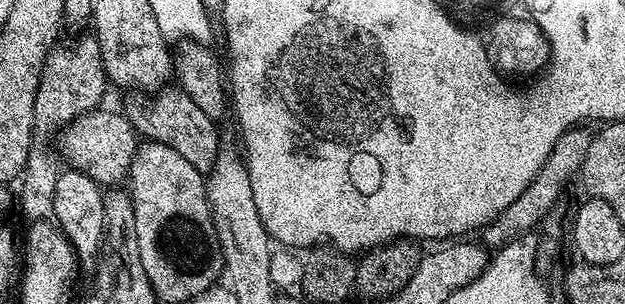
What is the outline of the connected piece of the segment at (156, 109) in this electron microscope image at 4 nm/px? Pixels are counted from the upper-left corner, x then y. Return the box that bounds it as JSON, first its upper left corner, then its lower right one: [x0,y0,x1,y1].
[124,85,220,173]

